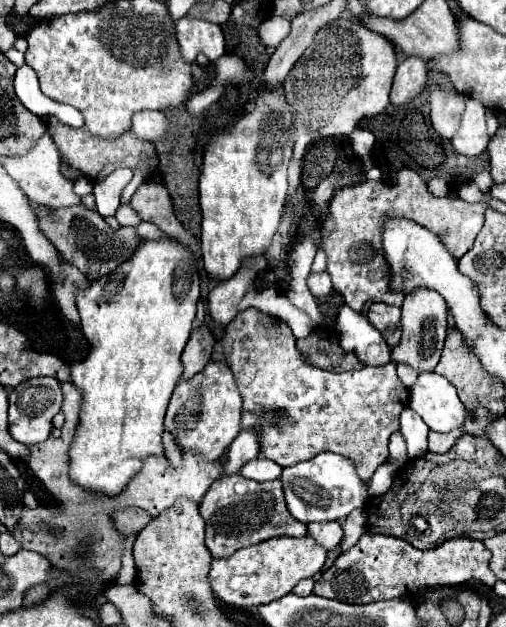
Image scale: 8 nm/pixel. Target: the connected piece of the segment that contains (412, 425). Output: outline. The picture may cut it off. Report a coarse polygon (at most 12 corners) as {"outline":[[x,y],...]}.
{"outline":[[413,409],[401,411],[409,459],[427,453],[429,427]]}

